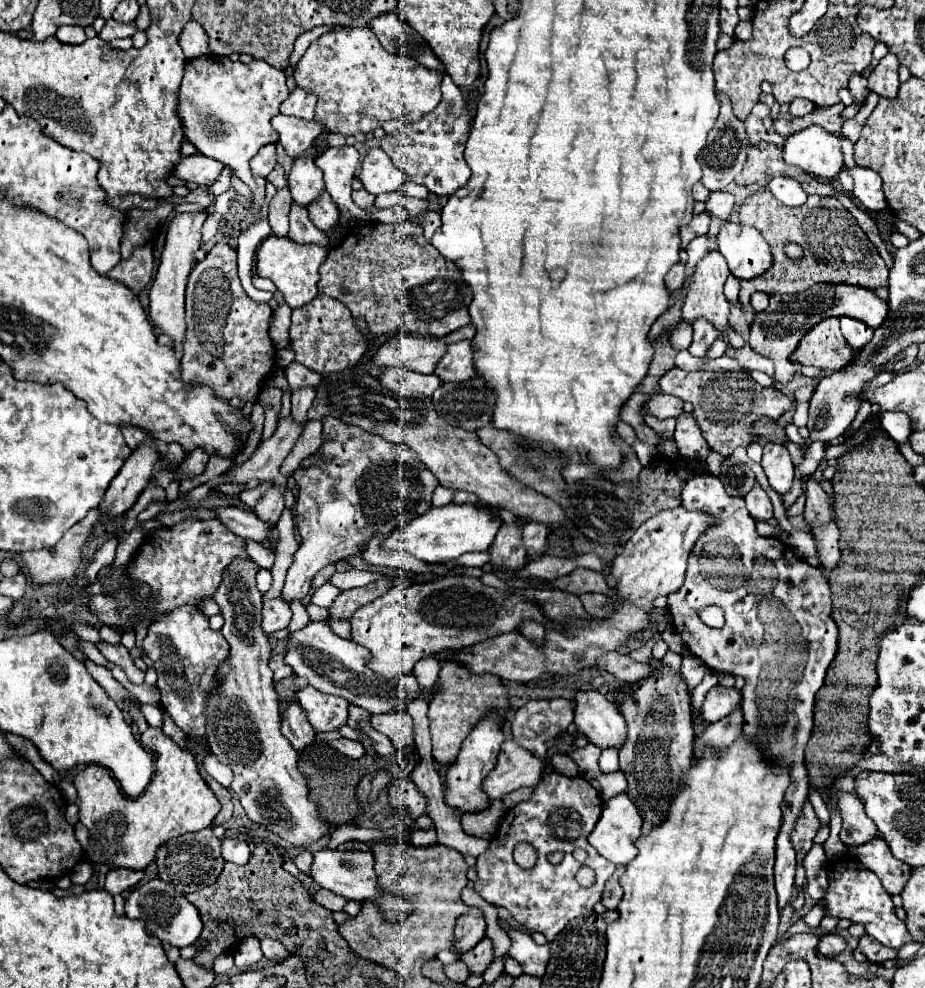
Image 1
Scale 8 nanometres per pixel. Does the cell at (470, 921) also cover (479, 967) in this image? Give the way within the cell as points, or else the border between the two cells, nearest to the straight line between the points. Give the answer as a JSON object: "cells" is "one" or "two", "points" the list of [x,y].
{"cells":"two","points":[[458,955],[466,953],[466,951],[470,951],[470,949],[473,949],[486,936]]}

